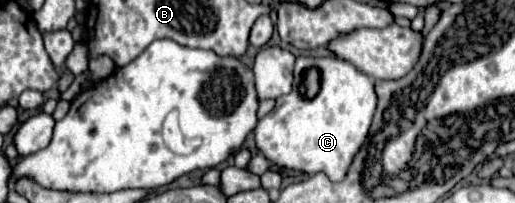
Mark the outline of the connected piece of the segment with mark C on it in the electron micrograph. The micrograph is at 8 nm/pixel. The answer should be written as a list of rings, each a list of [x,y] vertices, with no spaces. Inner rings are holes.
[[[297,57],[293,91],[277,99],[273,111],[257,123],[255,141],[259,151],[279,167],[307,175],[323,171],[329,179],[341,181],[369,135],[375,107],[373,79],[349,61],[339,57]],[[307,71],[319,71],[317,89],[307,87]]]

